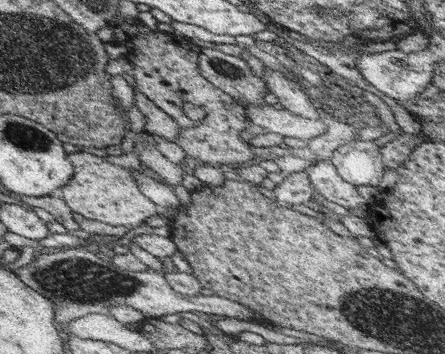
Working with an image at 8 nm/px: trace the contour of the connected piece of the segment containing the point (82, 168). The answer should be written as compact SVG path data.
M84 151L69 153L73 163L73 177L69 184L58 190L73 213L111 226L121 226L125 231L133 230L158 215L157 206L144 196L137 186L131 171Z

